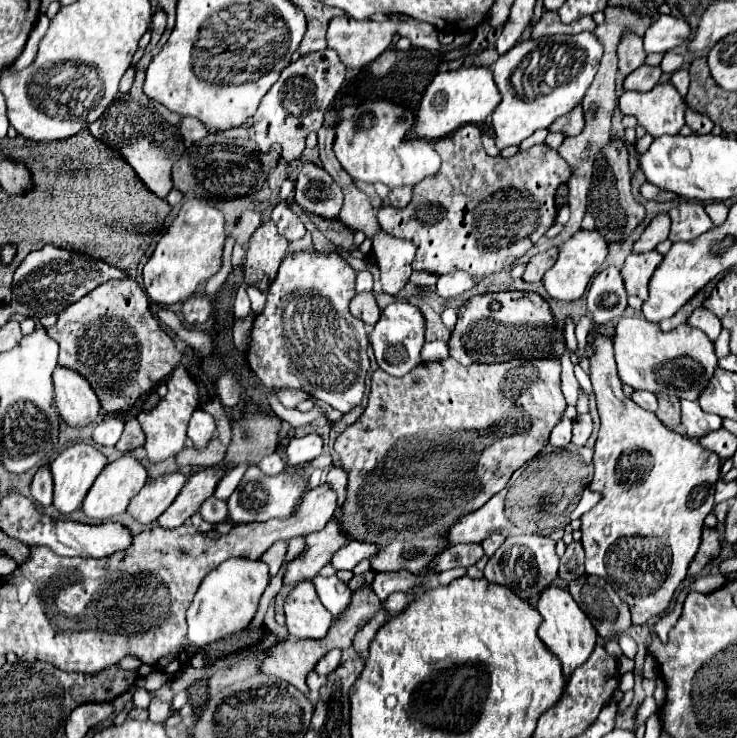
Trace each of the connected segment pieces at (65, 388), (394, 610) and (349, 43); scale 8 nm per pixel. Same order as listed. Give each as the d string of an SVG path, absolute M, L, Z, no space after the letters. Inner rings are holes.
M57 368L53 372L55 382L55 406L61 420L71 428L83 428L97 420L99 400L85 378L67 368Z
M391 594L387 600L385 600L385 610L389 616L395 616L399 612L403 612L407 606L407 596L405 594Z
M343 14L329 22L327 46L339 54L345 66L363 68L389 48L393 34L397 32L395 22L391 20L355 20L353 16Z

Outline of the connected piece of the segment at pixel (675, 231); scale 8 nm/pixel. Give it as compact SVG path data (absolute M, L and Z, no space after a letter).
M681 202L679 206L669 210L669 218L671 218L671 234L669 234L671 242L695 240L701 232L713 228L705 208L697 202Z

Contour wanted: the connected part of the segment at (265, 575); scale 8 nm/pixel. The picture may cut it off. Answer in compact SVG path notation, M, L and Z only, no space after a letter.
M229 558L213 568L201 582L193 604L187 610L187 644L191 648L203 648L211 642L227 638L235 632L245 630L259 606L259 600L269 584L269 568L261 560Z

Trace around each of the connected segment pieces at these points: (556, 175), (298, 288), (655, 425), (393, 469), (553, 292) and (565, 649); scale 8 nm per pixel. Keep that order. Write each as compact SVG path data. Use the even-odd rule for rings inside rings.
M469 126L459 128L453 136L445 136L445 140L437 140L433 148L441 156L441 168L437 174L415 186L413 198L405 208L383 206L377 212L383 232L393 238L407 238L415 244L417 252L411 264L413 270L427 270L437 276L463 270L471 278L481 280L525 256L525 252L553 226L557 216L555 190L569 180L569 166L549 146L537 144L511 158L491 158L483 150L479 128Z
M299 252L289 254L271 282L267 292L267 304L261 314L255 316L251 328L251 346L247 348L247 362L257 374L263 386L271 390L297 388L303 390L341 412L349 412L361 404L365 396L365 382L369 372L367 356L367 330L365 324L349 312L349 302L355 296L355 270L339 254Z
M597 338L595 348L597 352L591 358L591 382L597 396L601 428L595 442L595 474L589 490L601 494L601 500L581 516L585 572L609 580L619 598L629 604L633 624L645 624L663 614L677 586L687 576L689 562L701 544L703 520L715 506L713 496L721 472L721 458L699 442L669 430L655 414L645 412L631 398L625 398L621 382L617 380L613 342L609 338Z
M547 356L547 358L521 358L521 360L509 360L501 364L471 364L463 366L453 358L447 358L443 362L423 362L417 368L413 368L407 376L395 378L389 376L383 370L377 370L371 378L371 394L369 394L369 404L365 412L359 416L359 420L351 426L347 426L333 444L335 454L339 456L343 468L349 474L349 484L347 484L347 502L343 506L343 516L345 524L349 524L349 532L353 532L353 540L373 540L375 544L381 544L381 556L375 556L371 560L371 566L375 572L395 572L401 568L407 568L415 574L421 574L427 564L445 548L433 548L433 536L437 532L445 532L457 516L481 508L489 498L493 498L499 490L503 490L515 470L519 470L525 462L533 460L543 446L549 444L549 434L553 426L561 420L563 410L565 410L565 398L561 392L561 380L559 380L559 358L557 356Z
M597 230L577 232L577 236L573 236L565 244L561 244L559 258L557 258L555 266L545 274L545 288L547 288L549 296L559 298L559 300L577 300L577 298L581 298L587 284L589 284L589 280L591 280L591 276L603 264L605 256L607 256L607 242Z
M557 586L545 588L545 592L541 592L541 596L539 596L537 610L543 618L543 622L539 626L539 638L561 660L563 676L569 680L573 670L577 666L581 666L591 656L591 652L595 648L597 632L595 632L591 620L587 618L587 614L577 606L577 602L569 594L569 590L563 590L563 588L557 588Z

